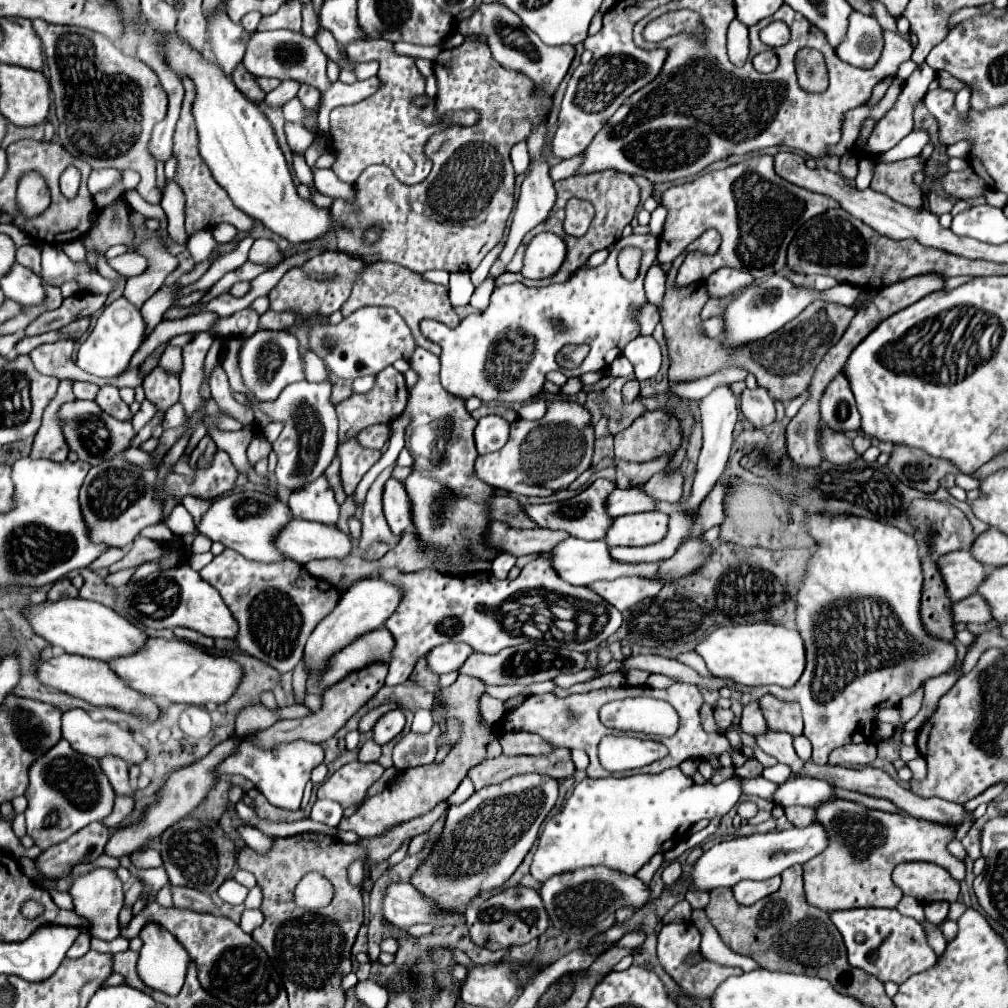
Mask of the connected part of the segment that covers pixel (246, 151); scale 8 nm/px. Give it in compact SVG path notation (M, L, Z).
M167 36L163 44L167 50L165 58L171 68L177 74L191 76L195 82L197 98L193 104L193 116L199 132L199 152L211 168L217 184L227 190L233 204L291 244L313 242L327 232L343 228L329 208L319 208L297 194L275 132L255 102L247 100L247 96L235 88L219 66L199 56L199 52L189 46L183 46L177 36Z

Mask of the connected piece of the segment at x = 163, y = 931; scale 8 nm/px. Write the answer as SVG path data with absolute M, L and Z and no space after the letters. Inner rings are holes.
M147 922L145 928L139 932L139 938L143 940L143 948L139 952L141 956L139 956L139 964L137 964L141 980L149 988L163 990L165 994L175 996L185 982L185 972L187 972L187 964L189 964L189 956L187 956L185 948L175 940L175 936L167 928L163 928L161 924L155 924L155 922L151 922L151 924Z

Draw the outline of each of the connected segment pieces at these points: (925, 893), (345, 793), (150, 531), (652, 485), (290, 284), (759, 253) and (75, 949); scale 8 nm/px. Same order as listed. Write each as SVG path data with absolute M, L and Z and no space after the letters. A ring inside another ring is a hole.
M903 862L893 870L893 882L903 894L915 896L919 902L955 902L959 882L941 866L931 862Z
M377 762L345 764L319 786L317 798L335 800L343 808L357 806L365 800L367 790L383 776L383 772L385 772L385 768Z
M163 522L143 528L143 530L141 530L141 536L147 536L147 538L151 538L151 540L163 540L163 544L169 542L169 540L173 540L173 532L171 532Z
M663 470L663 472L655 474L647 484L643 484L639 488L643 488L655 500L679 502L681 492L683 492L683 474L681 474L681 470L673 470L673 472Z
M325 251L315 258L309 258L307 264L303 266L295 266L289 272L285 272L285 276L279 280L279 284L269 292L269 300L271 300L271 308L273 310L295 310L299 316L303 314L313 314L313 312L321 312L321 314L333 314L335 310L339 310L343 306L343 302L349 298L351 288L355 284L355 280L363 274L363 270L367 263L362 259L352 258L342 252ZM311 274L333 274L333 278L327 280L313 280Z
M755 154L755 156L745 158L739 164L727 166L723 170L707 172L691 182L679 184L679 186L671 186L663 194L663 206L667 208L667 220L665 220L663 232L659 236L659 252L657 252L659 262L673 262L691 242L709 228L715 228L721 234L721 248L717 254L704 255L697 251L687 254L675 280L675 286L681 288L681 286L689 286L699 280L705 280L711 272L715 272L723 266L747 270L755 278L763 278L763 276L781 272L787 266L787 246L793 240L797 226L805 224L807 220L811 220L817 214L823 214L829 208L837 208L837 202L829 196L809 192L805 188L799 188L799 186L779 178L773 170L773 156L771 154Z
M79 927L80 934L77 936L77 940L75 940L75 944L69 948L69 952L67 952L67 956L69 958L81 958L87 950L89 950L89 940L91 940L91 936L89 936L89 932L87 932L87 928Z

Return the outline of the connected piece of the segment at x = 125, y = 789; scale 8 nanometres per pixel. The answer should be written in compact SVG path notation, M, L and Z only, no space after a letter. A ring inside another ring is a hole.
M103 756L103 758L99 758L99 766L105 772L105 776L109 778L109 782L117 794L131 794L129 774L127 774L129 764L125 760L121 760L117 756Z

